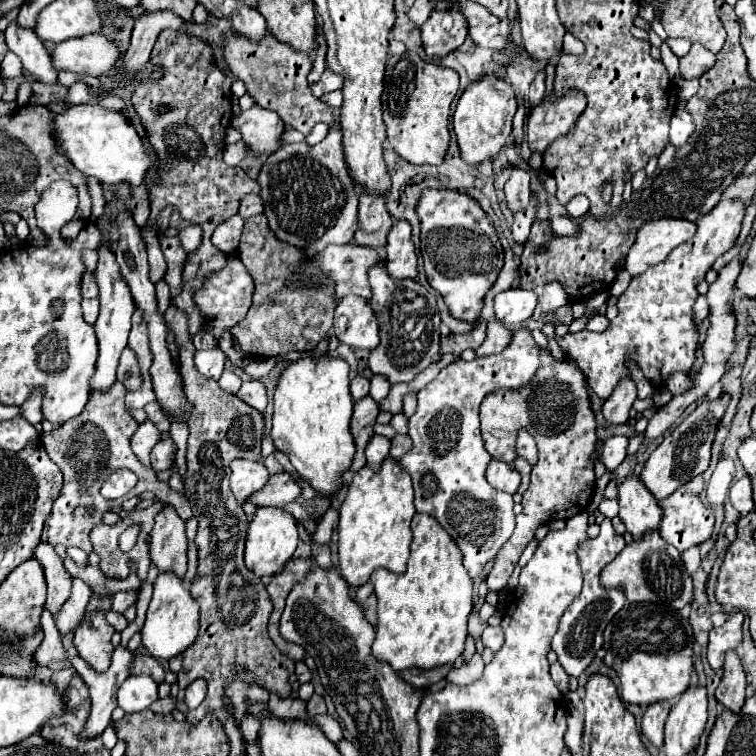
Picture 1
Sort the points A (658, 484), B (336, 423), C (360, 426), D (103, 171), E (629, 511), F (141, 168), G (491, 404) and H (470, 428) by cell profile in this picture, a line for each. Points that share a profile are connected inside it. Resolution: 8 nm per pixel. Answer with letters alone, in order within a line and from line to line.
A
B
C
D F
E
G
H

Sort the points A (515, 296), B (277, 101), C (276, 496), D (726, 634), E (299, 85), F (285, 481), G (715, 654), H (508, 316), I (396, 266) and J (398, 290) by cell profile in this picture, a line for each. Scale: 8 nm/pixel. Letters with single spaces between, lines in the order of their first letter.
A H
B E
C F
D G
I
J

